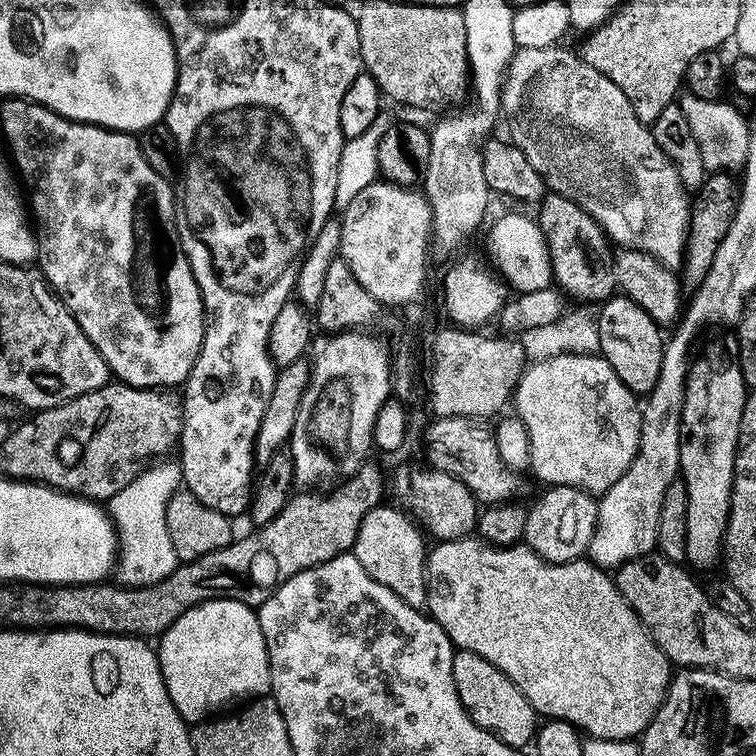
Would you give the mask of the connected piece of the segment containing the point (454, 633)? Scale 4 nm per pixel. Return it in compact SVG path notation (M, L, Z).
M475 535L466 536L462 540L442 540L439 541L428 553L428 561L426 562L426 574L428 575L428 607L426 609L427 615L431 616L433 620L438 622L438 626L442 626L446 630L446 634L451 638L453 645L457 649L473 652L482 658L486 658L486 662L490 662L490 666L498 666L498 670L502 670L502 674L506 674L506 678L510 678L510 682L514 682L514 686L518 686L518 690L522 690L522 694L526 694L526 702L530 702L530 706L541 717L550 720L565 720L574 725L575 728L580 729L585 737L593 740L631 740L635 741L637 738L644 735L644 731L650 726L650 722L654 718L654 714L658 714L658 710L662 706L665 694L668 693L668 683L672 680L674 675L674 665L672 661L666 658L666 654L654 642L654 638L646 630L646 626L638 618L638 614L630 606L630 602L626 602L626 598L622 598L622 594L618 590L615 579L600 565L589 562L587 559L581 558L578 560L571 560L565 564L549 564L548 561L541 558L539 554L533 552L527 546L513 546L510 548L498 548L495 544L487 544L485 540L477 538Z

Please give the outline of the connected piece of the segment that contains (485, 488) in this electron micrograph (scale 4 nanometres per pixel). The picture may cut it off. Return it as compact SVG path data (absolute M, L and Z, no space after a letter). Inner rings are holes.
M441 416L433 421L424 432L423 455L438 456L440 448L434 448L434 444L450 444L450 470L445 473L465 484L481 505L502 504L521 495L521 473L515 468L507 468L502 462L491 427L472 428L473 421L467 416Z

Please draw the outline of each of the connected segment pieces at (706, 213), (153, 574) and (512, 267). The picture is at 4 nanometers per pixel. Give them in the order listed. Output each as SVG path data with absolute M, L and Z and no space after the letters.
M714 172L705 175L700 188L695 189L688 209L688 237L684 243L684 263L678 272L678 280L685 293L691 294L702 286L706 274L710 274L710 266L718 254L718 246L722 246L722 238L730 230L730 222L734 222L734 214L740 197L740 185L735 175L726 172Z
M156 462L145 468L141 476L134 478L134 482L126 486L126 490L118 490L118 494L114 494L114 498L106 504L106 511L116 526L118 541L118 559L114 576L121 585L130 588L141 588L166 578L166 574L174 571L178 563L174 554L174 546L170 543L170 530L166 530L166 502L170 502L170 498L181 487L182 477L179 463L164 463L168 462Z
M508 212L492 224L488 232L488 256L491 267L509 289L517 293L553 287L552 263L539 223L524 212Z

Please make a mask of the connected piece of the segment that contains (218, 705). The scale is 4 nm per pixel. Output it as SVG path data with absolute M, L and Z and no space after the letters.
M207 600L186 610L159 637L158 655L170 702L189 726L215 717L237 702L259 698L272 686L260 617L253 605L237 600Z

